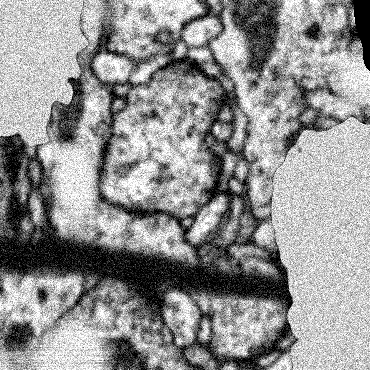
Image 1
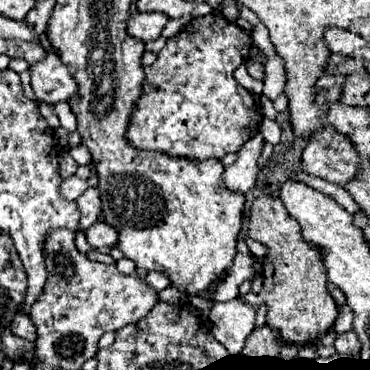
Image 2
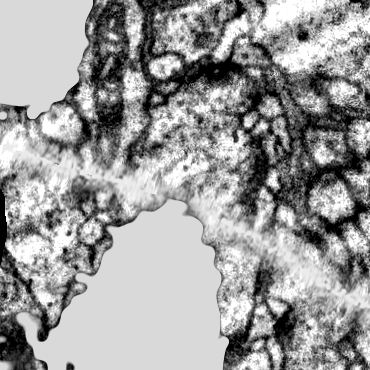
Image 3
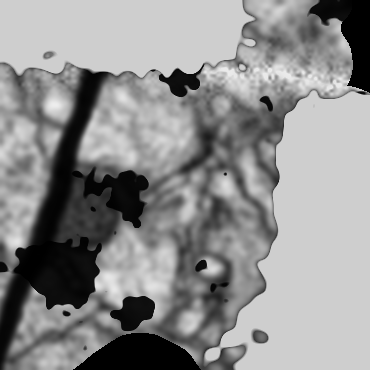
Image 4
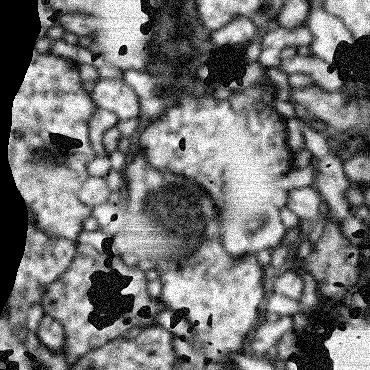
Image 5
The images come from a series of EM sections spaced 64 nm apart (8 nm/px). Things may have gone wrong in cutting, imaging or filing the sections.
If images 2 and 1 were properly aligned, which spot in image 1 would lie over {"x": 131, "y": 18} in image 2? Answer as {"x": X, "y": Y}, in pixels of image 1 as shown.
{"x": 102, "y": 57}

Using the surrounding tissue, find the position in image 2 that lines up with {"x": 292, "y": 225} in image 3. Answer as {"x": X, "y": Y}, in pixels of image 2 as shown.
{"x": 293, "y": 171}

